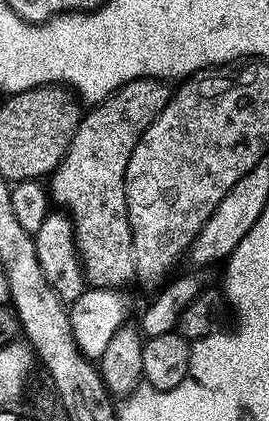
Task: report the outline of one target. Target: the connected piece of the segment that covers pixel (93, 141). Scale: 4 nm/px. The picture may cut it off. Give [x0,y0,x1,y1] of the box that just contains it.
[48,78,168,289]

